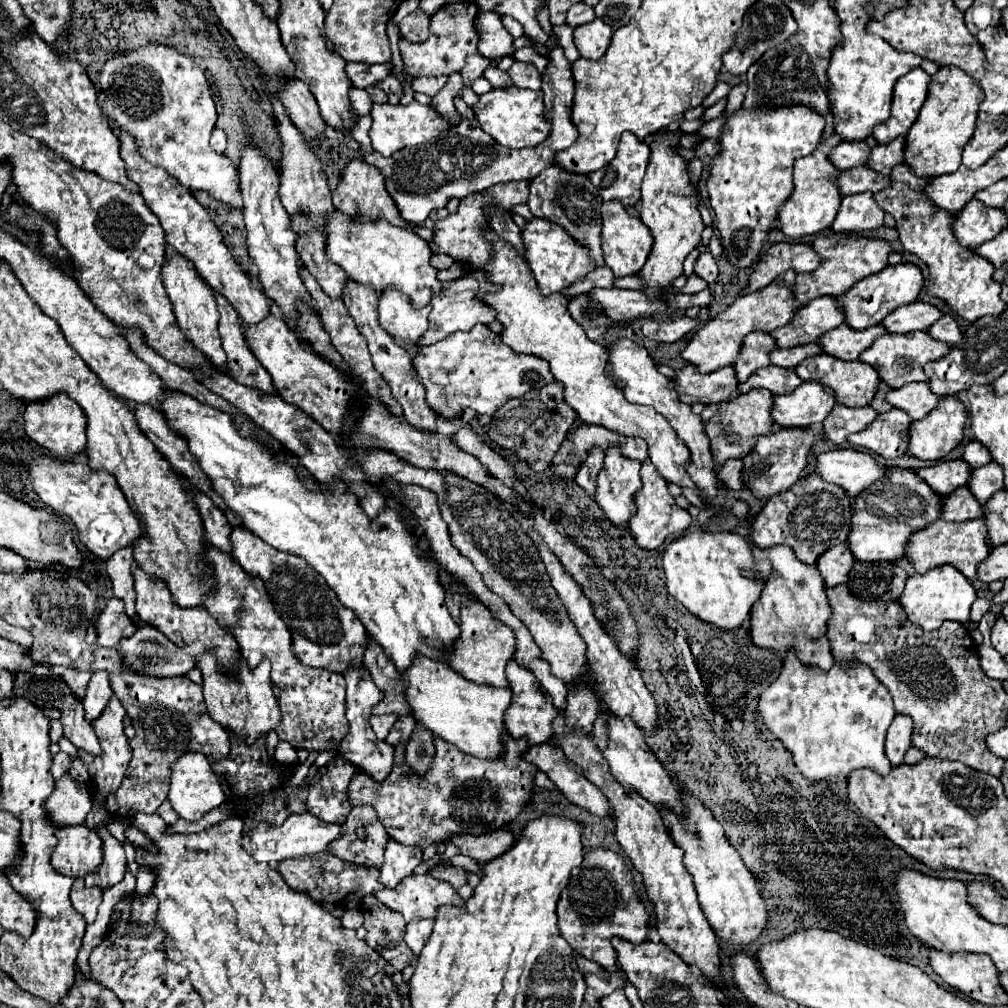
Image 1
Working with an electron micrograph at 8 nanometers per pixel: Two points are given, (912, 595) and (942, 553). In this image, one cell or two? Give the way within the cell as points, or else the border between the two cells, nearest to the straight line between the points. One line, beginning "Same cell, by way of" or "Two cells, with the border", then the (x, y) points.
Two cells, with the border (917, 573), (923, 575), (933, 568), (950, 564), (957, 568), (963, 576), (966, 576), (967, 580), (971, 583)

